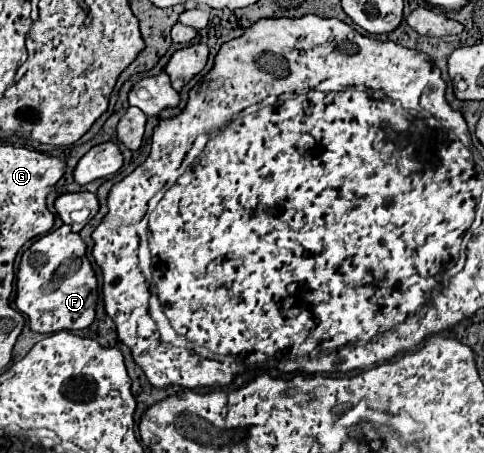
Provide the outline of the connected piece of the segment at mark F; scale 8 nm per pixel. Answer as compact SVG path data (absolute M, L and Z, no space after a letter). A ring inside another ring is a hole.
M71 226L45 234L35 240L21 258L17 272L17 310L29 318L31 330L51 334L59 330L81 330L95 320L95 304L99 294L95 270L87 258L87 246Z

